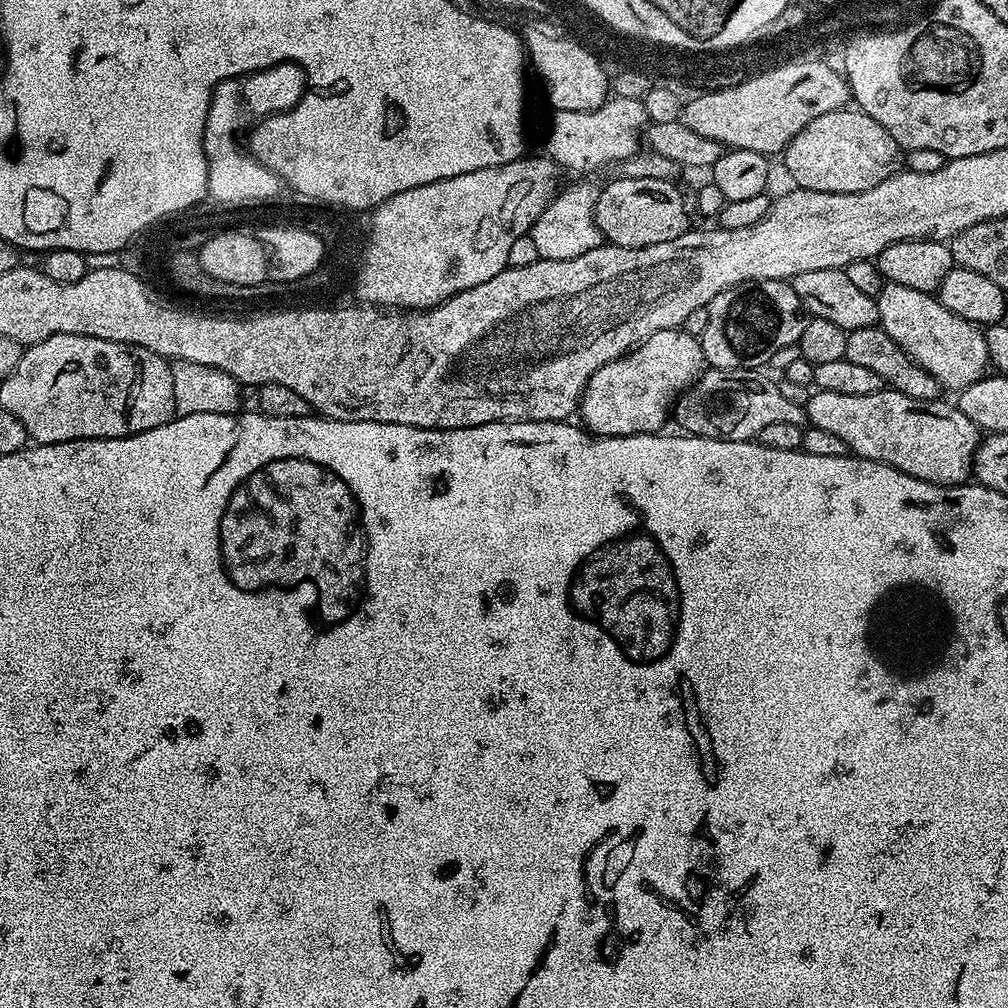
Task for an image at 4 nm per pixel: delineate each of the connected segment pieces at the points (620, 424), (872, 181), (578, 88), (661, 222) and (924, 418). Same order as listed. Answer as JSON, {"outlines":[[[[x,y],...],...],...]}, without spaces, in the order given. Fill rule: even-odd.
{"outlines":[[[[683,327],[671,328],[670,330],[658,330],[658,334],[650,334],[650,338],[643,340],[637,348],[631,348],[627,356],[620,356],[614,362],[606,362],[606,366],[602,366],[594,374],[594,378],[590,378],[590,382],[584,387],[584,394],[580,398],[580,407],[578,409],[578,416],[584,419],[582,421],[583,427],[597,436],[639,436],[641,434],[659,433],[663,429],[660,427],[667,420],[670,420],[670,409],[673,407],[674,401],[679,397],[681,392],[691,388],[695,384],[696,378],[700,375],[705,364],[704,351],[700,348],[699,339],[690,334],[686,334]]],[[[845,106],[837,112],[822,114],[822,118],[814,118],[784,149],[782,164],[793,175],[796,187],[819,192],[861,192],[901,171],[900,144],[874,118],[850,109]]],[[[536,28],[523,29],[522,39],[527,59],[540,71],[540,80],[548,91],[548,100],[555,111],[598,110],[610,96],[610,76],[604,73],[601,57],[590,47],[564,34],[547,36]]],[[[612,178],[605,188],[599,189],[596,197],[596,225],[601,237],[607,243],[617,244],[623,248],[641,248],[658,246],[658,242],[670,242],[684,232],[689,231],[688,208],[684,205],[684,196],[676,189],[677,185],[670,180],[654,178]]],[[[881,390],[874,394],[834,394],[833,392],[813,391],[809,395],[806,405],[806,420],[809,425],[818,430],[826,430],[829,434],[835,434],[838,438],[842,438],[842,442],[846,442],[849,453],[853,456],[860,456],[863,460],[876,460],[880,464],[886,466],[894,466],[894,470],[902,470],[902,474],[910,474],[914,478],[922,478],[931,484],[963,484],[973,475],[972,463],[976,457],[976,447],[980,445],[982,433],[974,422],[970,422],[970,418],[966,418],[966,414],[962,414],[962,410],[955,403],[947,404],[947,399],[938,400],[919,400],[918,398],[910,398],[901,392],[893,392],[891,390]]]]}

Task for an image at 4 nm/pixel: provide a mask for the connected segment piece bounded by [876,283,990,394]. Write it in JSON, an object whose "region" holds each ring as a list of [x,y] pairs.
{"region":[[[885,283],[876,297],[879,327],[894,340],[907,356],[939,383],[941,389],[959,394],[970,382],[978,382],[989,371],[983,331],[969,320],[958,318],[942,306],[931,292],[910,290],[910,286]]]}

